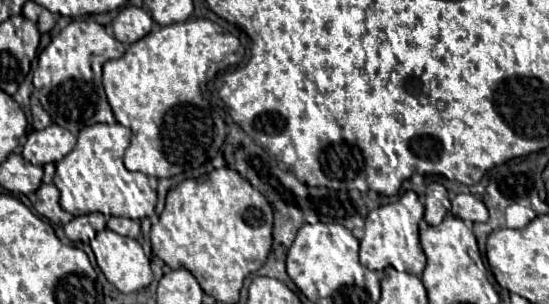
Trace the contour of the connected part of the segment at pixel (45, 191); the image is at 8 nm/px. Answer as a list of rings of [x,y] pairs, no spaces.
[[[41,185],[37,191],[35,191],[35,197],[33,197],[33,207],[39,215],[47,217],[51,223],[59,223],[59,225],[65,225],[73,219],[71,213],[67,213],[61,205],[59,205],[59,191],[55,185]]]

